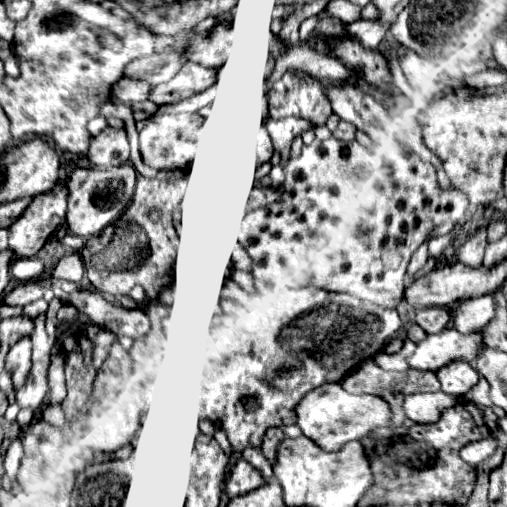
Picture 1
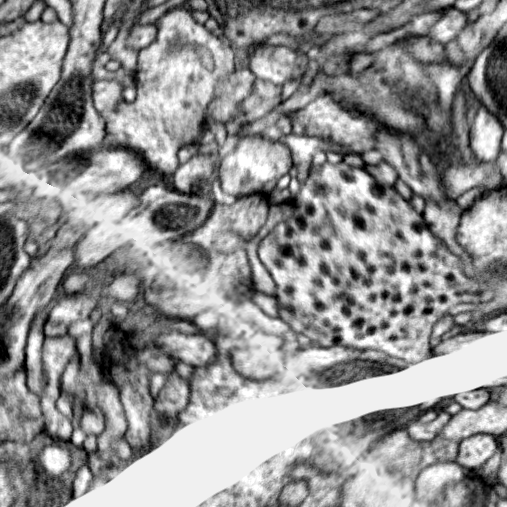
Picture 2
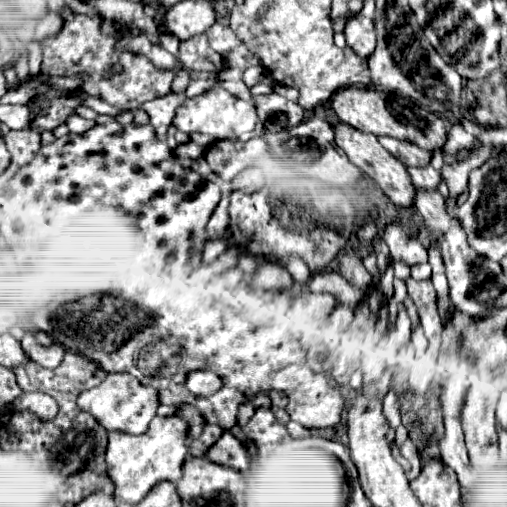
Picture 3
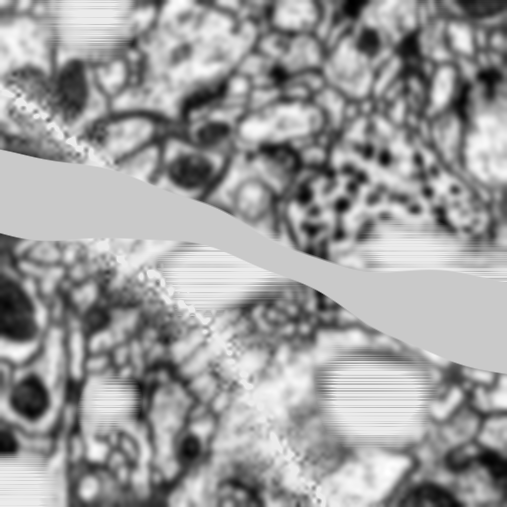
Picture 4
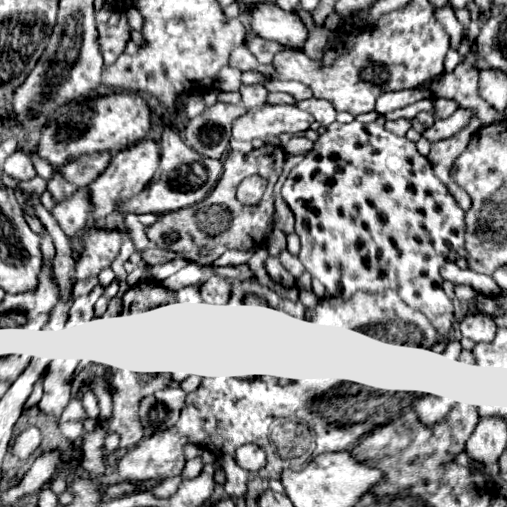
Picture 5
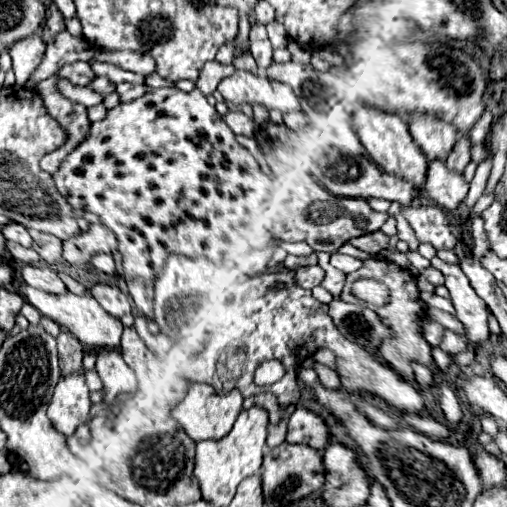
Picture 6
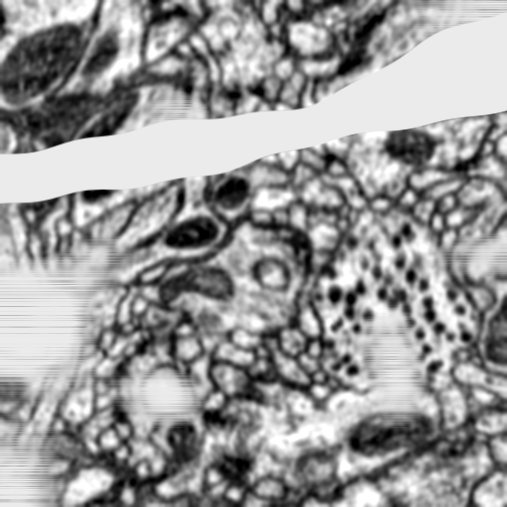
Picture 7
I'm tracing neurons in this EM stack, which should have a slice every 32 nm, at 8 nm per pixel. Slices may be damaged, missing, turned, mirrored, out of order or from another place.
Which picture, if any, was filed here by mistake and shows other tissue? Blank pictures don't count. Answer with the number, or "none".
none

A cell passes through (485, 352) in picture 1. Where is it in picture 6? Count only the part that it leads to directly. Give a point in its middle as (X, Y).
(69, 402)

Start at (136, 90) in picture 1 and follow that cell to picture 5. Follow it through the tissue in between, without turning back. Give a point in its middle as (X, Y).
(243, 60)

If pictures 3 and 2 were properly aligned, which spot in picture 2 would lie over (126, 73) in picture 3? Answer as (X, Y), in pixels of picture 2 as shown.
(335, 108)

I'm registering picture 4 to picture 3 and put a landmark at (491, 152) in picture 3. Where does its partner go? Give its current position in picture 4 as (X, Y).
(10, 263)

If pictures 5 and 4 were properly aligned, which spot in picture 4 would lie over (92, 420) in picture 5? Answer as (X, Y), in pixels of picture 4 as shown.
(136, 462)

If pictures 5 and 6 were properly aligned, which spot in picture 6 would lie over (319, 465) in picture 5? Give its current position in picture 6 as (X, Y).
(208, 394)

